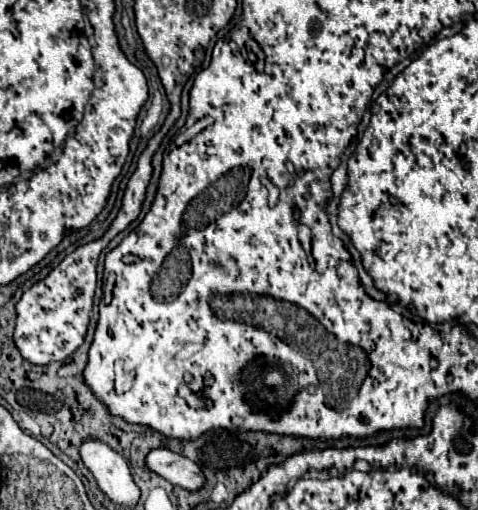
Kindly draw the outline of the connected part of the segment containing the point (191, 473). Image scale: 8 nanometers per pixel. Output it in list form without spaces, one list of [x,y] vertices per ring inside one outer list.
[[[167,448],[151,450],[145,462],[155,474],[163,476],[173,486],[181,486],[183,490],[189,490],[189,492],[197,492],[205,486],[205,476],[201,468],[193,460],[181,454],[175,454]]]

